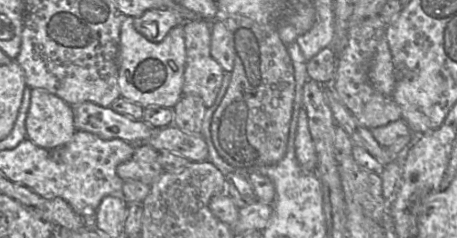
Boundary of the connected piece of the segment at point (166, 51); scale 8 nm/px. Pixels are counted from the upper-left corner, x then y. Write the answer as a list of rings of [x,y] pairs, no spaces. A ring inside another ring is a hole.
[[[127,17],[121,24],[118,53],[118,86],[120,97],[140,105],[143,108],[173,108],[183,96],[184,71],[186,66],[186,47],[184,24],[173,28],[162,41],[154,43],[141,35],[134,26],[134,19]]]

